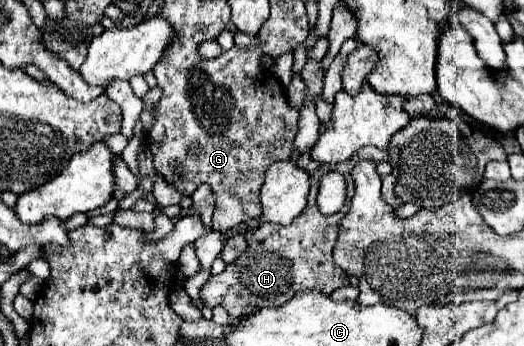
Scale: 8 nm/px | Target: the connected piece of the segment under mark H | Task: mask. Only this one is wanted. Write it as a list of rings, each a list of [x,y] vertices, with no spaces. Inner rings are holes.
[[[320,165],[310,175],[312,185],[308,195],[308,207],[290,225],[284,227],[276,223],[262,223],[258,229],[244,235],[248,239],[248,251],[238,257],[236,263],[226,265],[222,273],[210,275],[208,281],[202,285],[200,299],[206,307],[212,309],[222,303],[228,309],[230,319],[234,321],[252,309],[284,305],[288,299],[294,297],[296,291],[312,289],[330,295],[334,289],[348,285],[348,273],[336,267],[332,259],[332,249],[338,237],[340,219],[348,213],[350,201],[344,201],[344,207],[330,217],[322,215],[316,207],[318,185],[328,169],[328,165]]]

